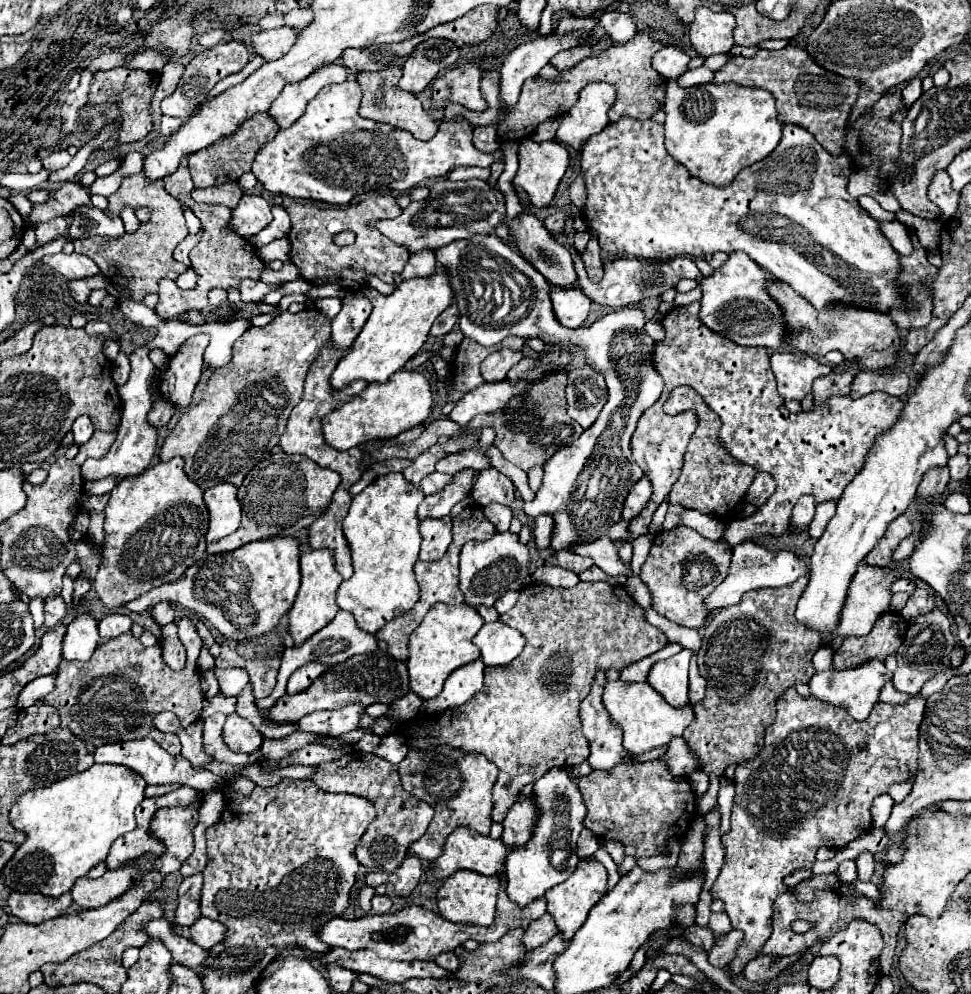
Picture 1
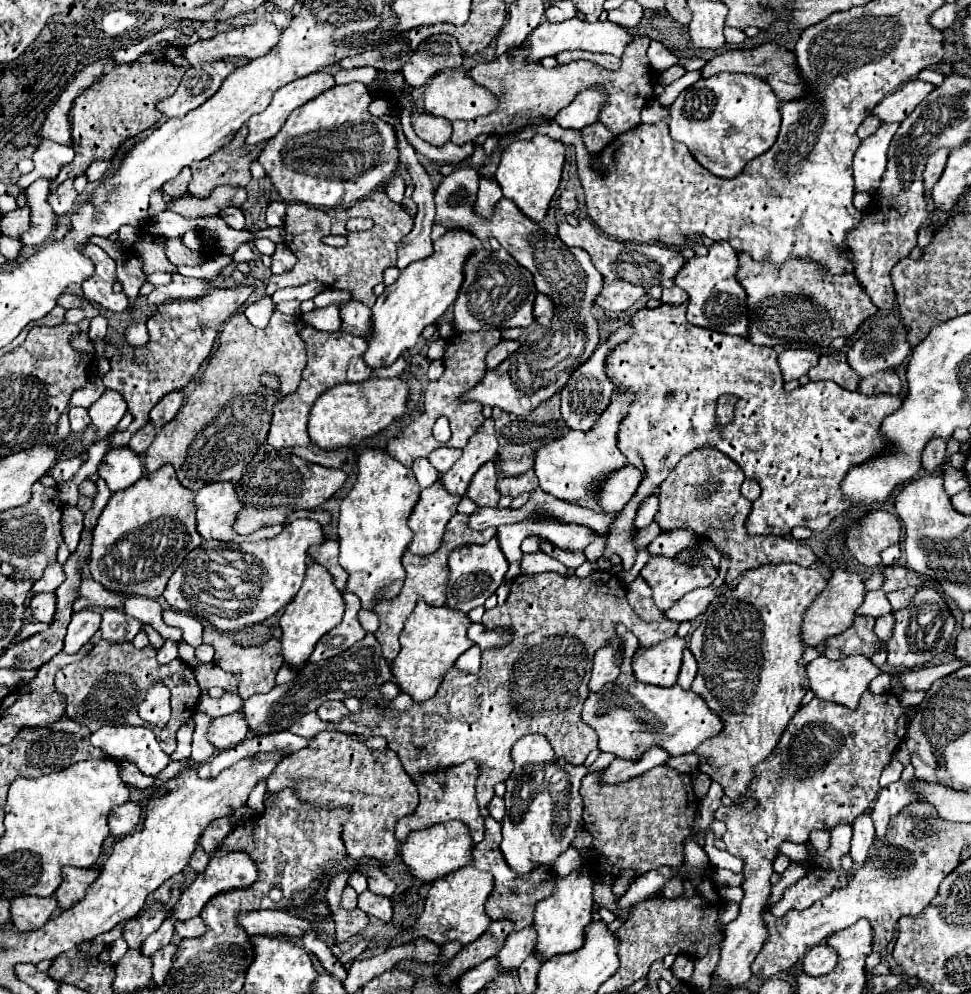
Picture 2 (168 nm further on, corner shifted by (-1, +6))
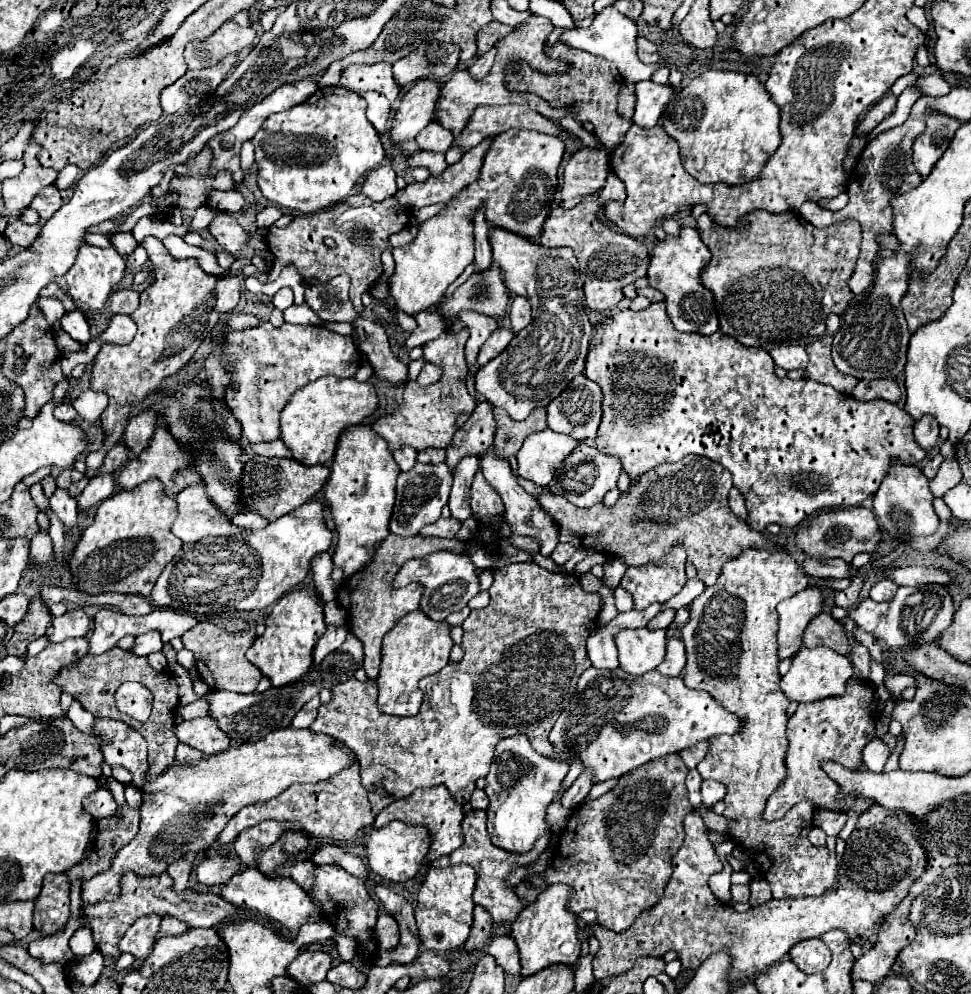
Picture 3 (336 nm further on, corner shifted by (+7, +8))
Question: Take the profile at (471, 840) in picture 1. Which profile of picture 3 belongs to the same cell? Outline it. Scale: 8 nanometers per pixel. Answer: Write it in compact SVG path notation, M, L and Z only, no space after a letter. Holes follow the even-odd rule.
M392 821L382 829L372 829L364 837L364 851L366 851L366 865L376 875L388 881L408 881L414 879L420 869L424 869L422 861L430 849L430 835L422 827L412 827L400 821Z

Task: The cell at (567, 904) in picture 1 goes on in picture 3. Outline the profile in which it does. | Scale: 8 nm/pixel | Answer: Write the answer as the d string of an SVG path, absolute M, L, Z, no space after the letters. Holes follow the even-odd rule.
M550 885L532 905L520 911L520 917L512 923L512 937L520 949L522 977L534 975L548 965L576 965L580 957L580 941L576 939L576 917L566 909L572 895L568 885Z

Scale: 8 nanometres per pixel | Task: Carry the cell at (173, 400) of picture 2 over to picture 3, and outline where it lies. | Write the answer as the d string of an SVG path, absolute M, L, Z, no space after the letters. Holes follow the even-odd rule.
M148 409L136 413L128 421L128 427L124 429L122 435L122 443L132 451L132 457L136 457L138 453L142 453L142 449L146 449L148 441L154 435L154 429L156 429L156 417Z

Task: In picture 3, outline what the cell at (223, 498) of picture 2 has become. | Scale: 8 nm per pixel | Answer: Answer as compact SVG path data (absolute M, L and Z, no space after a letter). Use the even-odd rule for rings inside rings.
M192 485L176 495L178 517L172 523L172 535L184 543L196 543L204 537L226 537L240 533L242 529L232 527L232 523L214 507L206 497L204 485Z

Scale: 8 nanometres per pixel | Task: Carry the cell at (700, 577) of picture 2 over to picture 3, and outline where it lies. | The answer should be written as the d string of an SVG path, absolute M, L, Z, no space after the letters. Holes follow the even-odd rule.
M674 545L668 551L668 557L664 557L664 561L652 561L648 563L650 567L626 569L620 587L624 587L632 595L634 609L638 611L646 609L652 603L664 603L676 593L680 593L680 589L684 587L684 563L684 545Z

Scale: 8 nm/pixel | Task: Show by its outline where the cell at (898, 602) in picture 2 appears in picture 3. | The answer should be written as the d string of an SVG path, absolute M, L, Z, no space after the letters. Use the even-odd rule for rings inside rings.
M882 579L878 581L872 589L870 589L870 599L872 601L890 601L896 593L898 585L894 581L888 581L888 579Z

